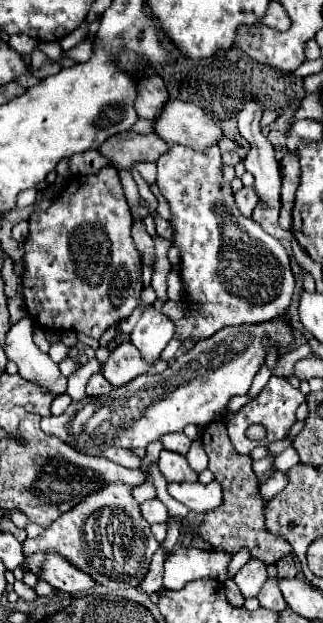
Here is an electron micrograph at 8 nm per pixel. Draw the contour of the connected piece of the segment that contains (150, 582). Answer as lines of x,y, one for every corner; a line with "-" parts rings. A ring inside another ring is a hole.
159,547
157,553
153,555
153,561
151,561
151,567
149,567
147,577
145,577
143,583
141,583
141,589
147,591
149,595
151,595
151,593
157,593
157,591
163,587
163,563
165,563
165,559
167,559
167,555
165,555
165,551

